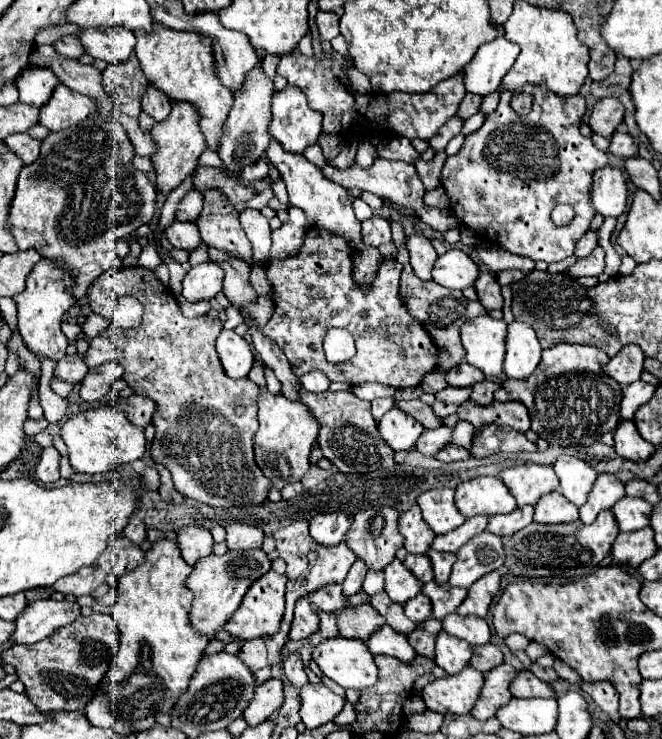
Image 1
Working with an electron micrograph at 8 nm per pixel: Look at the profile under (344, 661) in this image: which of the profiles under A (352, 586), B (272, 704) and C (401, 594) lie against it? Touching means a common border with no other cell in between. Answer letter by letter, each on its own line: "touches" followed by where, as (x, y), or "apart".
A: apart
B: apart
C: apart

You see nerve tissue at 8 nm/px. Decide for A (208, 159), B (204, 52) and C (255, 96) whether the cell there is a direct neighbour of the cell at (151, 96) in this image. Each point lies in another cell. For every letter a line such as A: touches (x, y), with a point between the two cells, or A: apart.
A: apart
B: touches (161, 92)
C: apart

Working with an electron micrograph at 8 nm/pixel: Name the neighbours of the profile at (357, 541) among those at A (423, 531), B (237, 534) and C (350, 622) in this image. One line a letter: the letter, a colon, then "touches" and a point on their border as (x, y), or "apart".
A: touches (400, 530)
B: apart
C: apart

